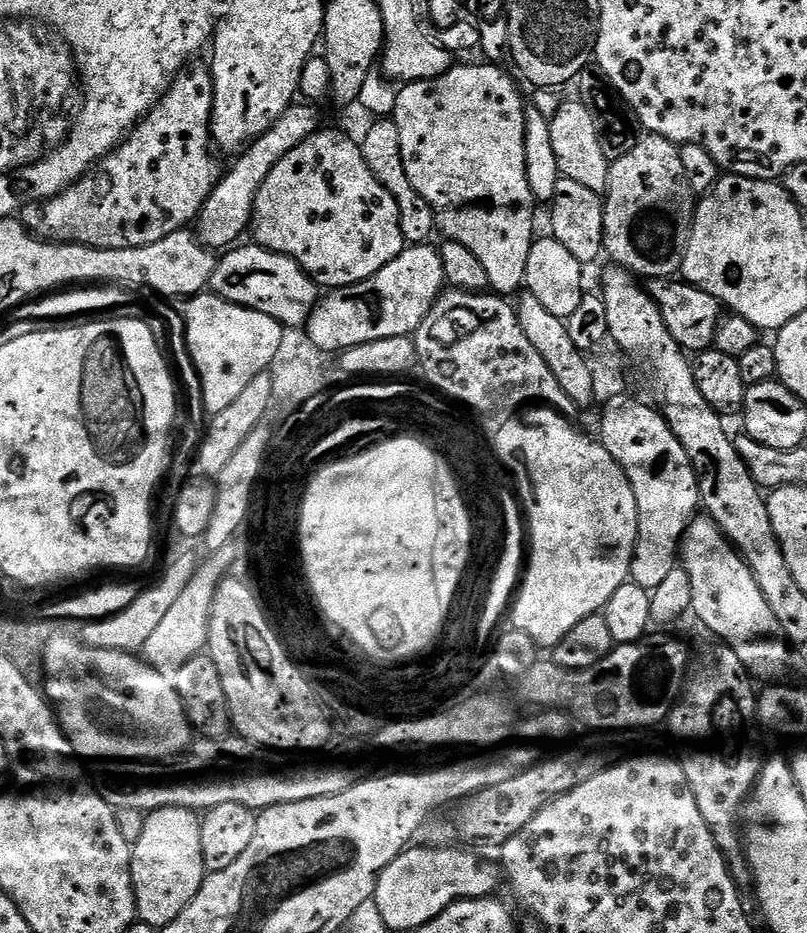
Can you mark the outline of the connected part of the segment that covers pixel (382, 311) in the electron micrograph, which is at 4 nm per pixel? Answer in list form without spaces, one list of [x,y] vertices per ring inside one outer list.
[[[428,244],[408,246],[394,262],[382,266],[378,274],[348,288],[329,291],[317,300],[306,331],[310,341],[325,354],[339,354],[348,348],[362,346],[362,342],[378,342],[378,338],[412,336],[426,317],[433,315],[436,301],[445,288],[439,251]]]

